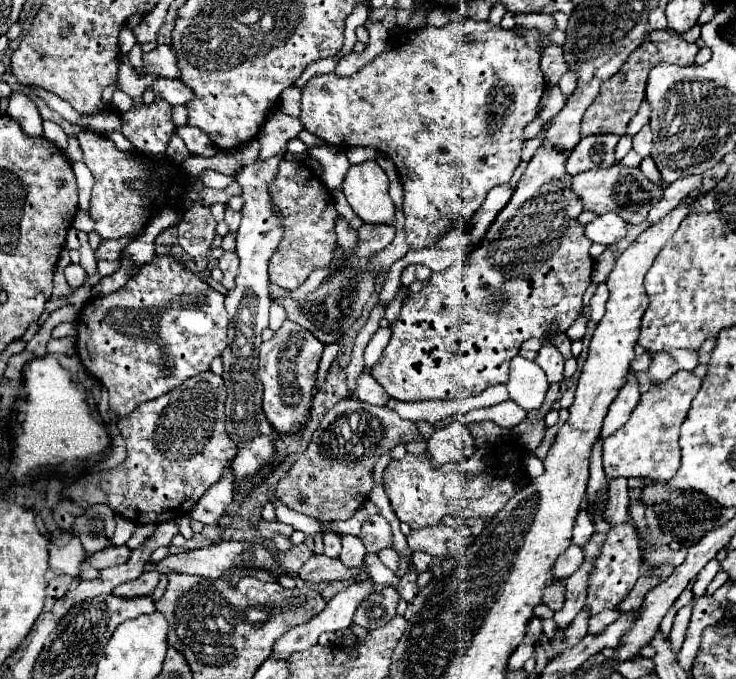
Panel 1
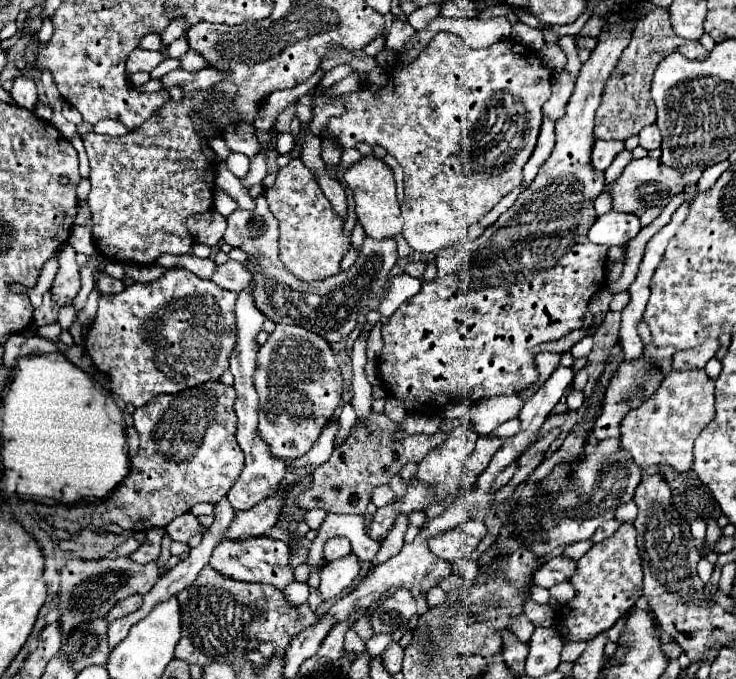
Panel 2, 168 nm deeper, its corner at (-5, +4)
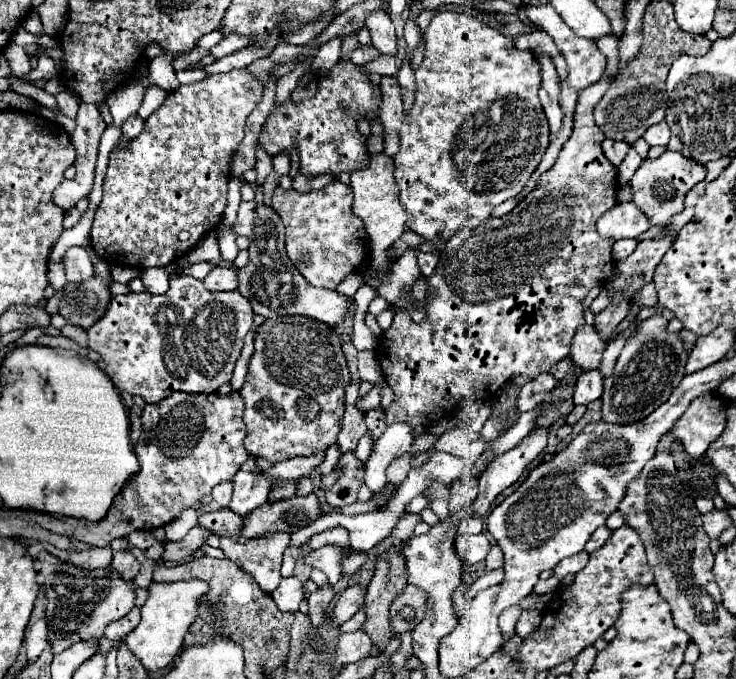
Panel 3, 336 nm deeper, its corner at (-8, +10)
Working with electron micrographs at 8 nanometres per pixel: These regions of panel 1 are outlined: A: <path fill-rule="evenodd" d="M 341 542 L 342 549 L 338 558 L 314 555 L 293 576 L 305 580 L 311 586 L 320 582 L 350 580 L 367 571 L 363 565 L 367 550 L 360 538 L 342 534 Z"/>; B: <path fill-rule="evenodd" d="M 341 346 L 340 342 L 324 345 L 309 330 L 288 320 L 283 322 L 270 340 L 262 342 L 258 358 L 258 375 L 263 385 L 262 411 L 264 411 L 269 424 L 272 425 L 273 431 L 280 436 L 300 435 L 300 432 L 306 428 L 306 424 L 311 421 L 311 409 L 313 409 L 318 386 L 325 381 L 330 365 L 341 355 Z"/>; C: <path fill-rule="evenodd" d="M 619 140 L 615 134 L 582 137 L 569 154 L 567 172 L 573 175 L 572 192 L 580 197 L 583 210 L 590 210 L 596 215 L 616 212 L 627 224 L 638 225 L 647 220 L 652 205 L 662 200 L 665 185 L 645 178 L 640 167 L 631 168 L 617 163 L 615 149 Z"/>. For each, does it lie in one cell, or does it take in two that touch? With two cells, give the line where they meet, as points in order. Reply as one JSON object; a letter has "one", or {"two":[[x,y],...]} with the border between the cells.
{"A":{"two":[[337,558],[348,567],[363,565]]},"B":{"two":[[325,345],[321,352],[316,372],[316,383],[318,385]]},"C":{"two":[[616,163],[607,167],[587,169],[573,175]]}}

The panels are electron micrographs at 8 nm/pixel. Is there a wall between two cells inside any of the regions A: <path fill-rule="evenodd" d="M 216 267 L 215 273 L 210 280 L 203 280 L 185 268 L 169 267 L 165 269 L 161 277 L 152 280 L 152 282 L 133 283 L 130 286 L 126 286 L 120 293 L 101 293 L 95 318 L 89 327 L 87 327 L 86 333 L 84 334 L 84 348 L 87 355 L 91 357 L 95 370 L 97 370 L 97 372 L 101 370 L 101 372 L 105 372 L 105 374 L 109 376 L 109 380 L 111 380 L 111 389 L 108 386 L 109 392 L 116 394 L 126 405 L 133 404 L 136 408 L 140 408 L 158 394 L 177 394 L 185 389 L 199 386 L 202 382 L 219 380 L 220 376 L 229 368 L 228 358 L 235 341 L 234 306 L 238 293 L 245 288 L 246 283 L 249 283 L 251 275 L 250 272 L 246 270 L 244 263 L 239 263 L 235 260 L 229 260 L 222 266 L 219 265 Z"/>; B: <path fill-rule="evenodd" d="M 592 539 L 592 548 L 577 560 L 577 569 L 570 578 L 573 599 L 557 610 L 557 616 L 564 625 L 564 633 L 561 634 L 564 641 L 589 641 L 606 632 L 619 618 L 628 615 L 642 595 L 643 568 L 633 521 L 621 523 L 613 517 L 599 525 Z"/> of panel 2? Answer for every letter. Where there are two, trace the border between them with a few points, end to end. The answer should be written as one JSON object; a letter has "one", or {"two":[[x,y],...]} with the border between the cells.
{"A":{"two":[[210,280],[225,289],[237,293]]},"B":{"two":[[622,523],[608,537],[593,543]]}}

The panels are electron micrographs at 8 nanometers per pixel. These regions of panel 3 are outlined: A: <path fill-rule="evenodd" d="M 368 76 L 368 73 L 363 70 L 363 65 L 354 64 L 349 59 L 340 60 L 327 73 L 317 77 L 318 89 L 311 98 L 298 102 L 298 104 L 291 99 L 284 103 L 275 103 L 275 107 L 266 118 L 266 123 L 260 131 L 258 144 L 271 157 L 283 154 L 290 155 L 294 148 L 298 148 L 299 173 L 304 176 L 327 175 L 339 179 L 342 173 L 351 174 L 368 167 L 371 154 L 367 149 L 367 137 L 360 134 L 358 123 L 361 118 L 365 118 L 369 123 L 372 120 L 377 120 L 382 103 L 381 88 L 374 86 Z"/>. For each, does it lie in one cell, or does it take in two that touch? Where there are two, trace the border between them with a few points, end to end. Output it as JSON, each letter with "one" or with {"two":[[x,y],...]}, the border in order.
{"A":"one"}

